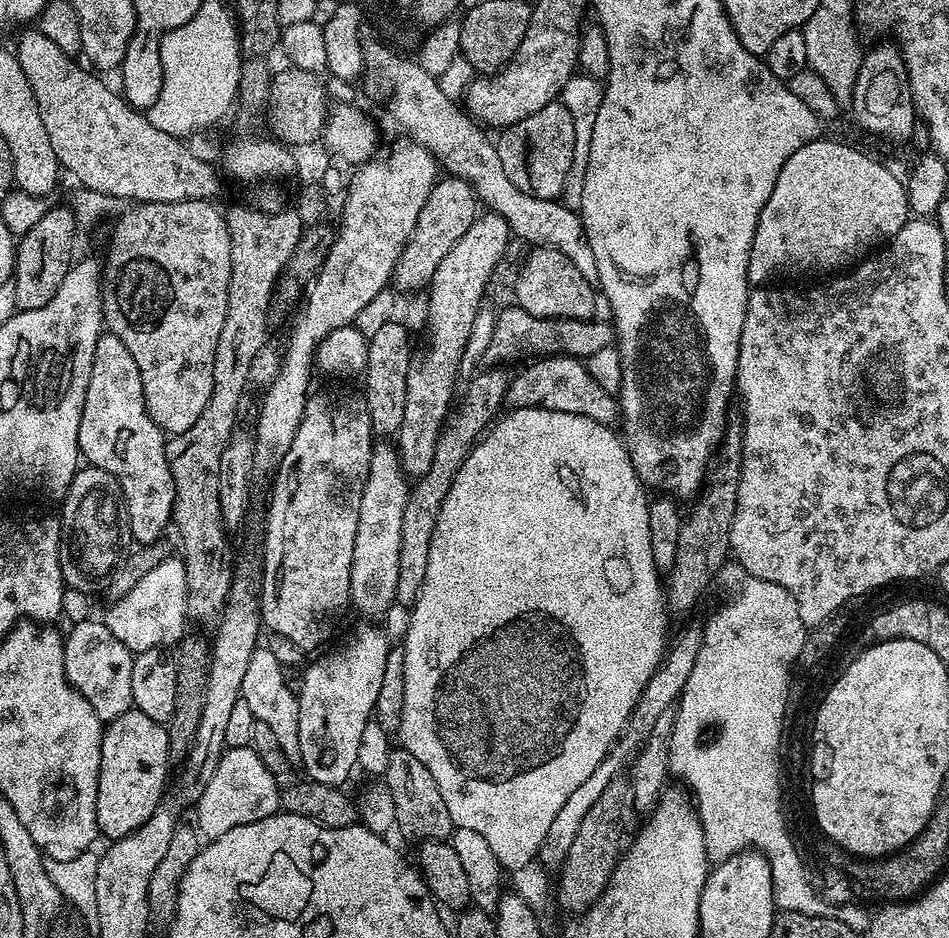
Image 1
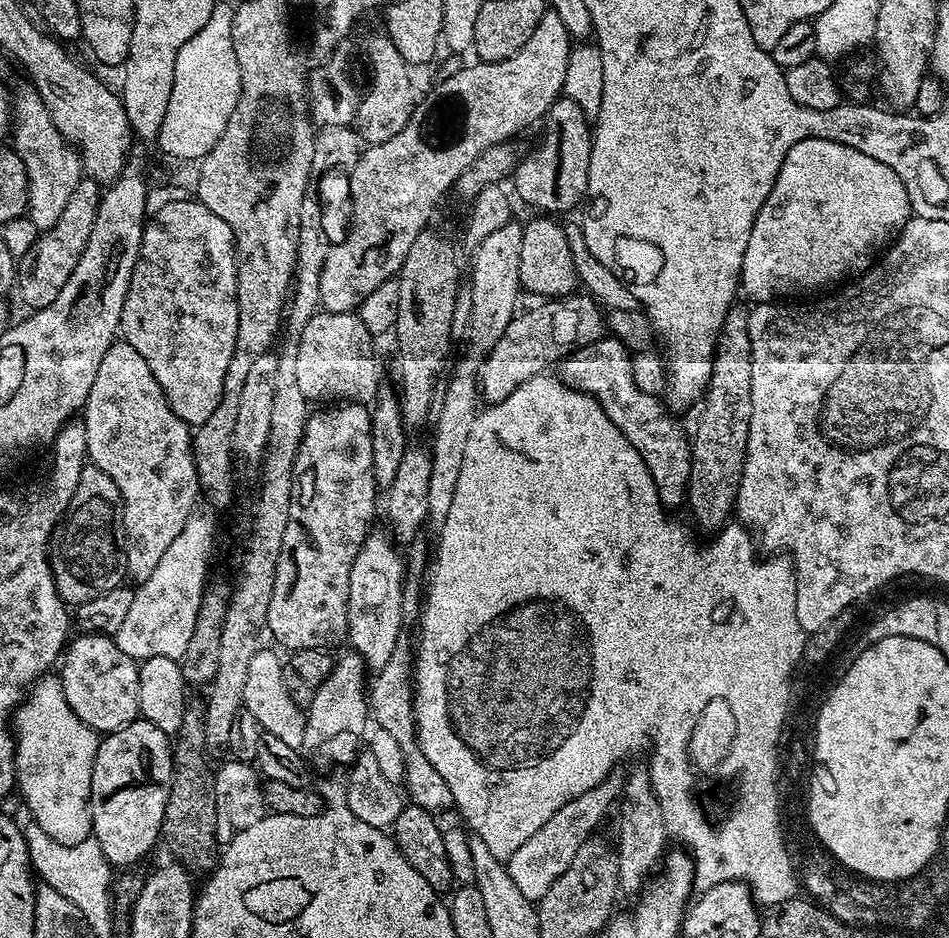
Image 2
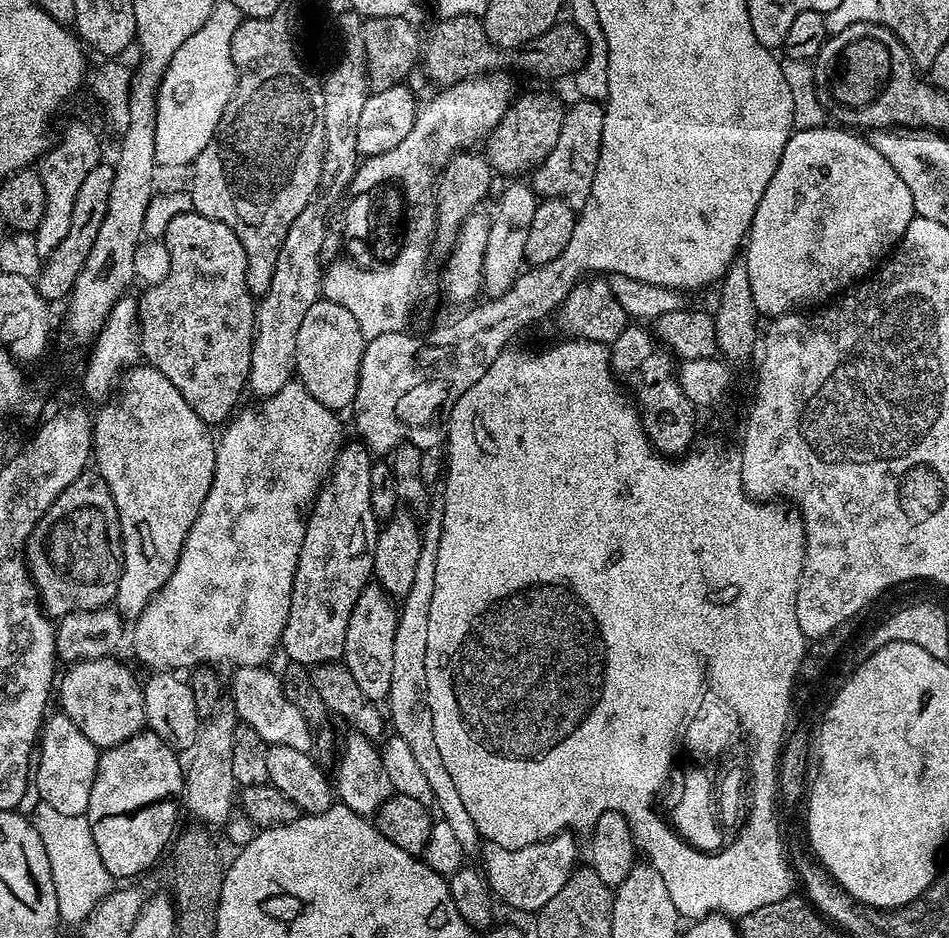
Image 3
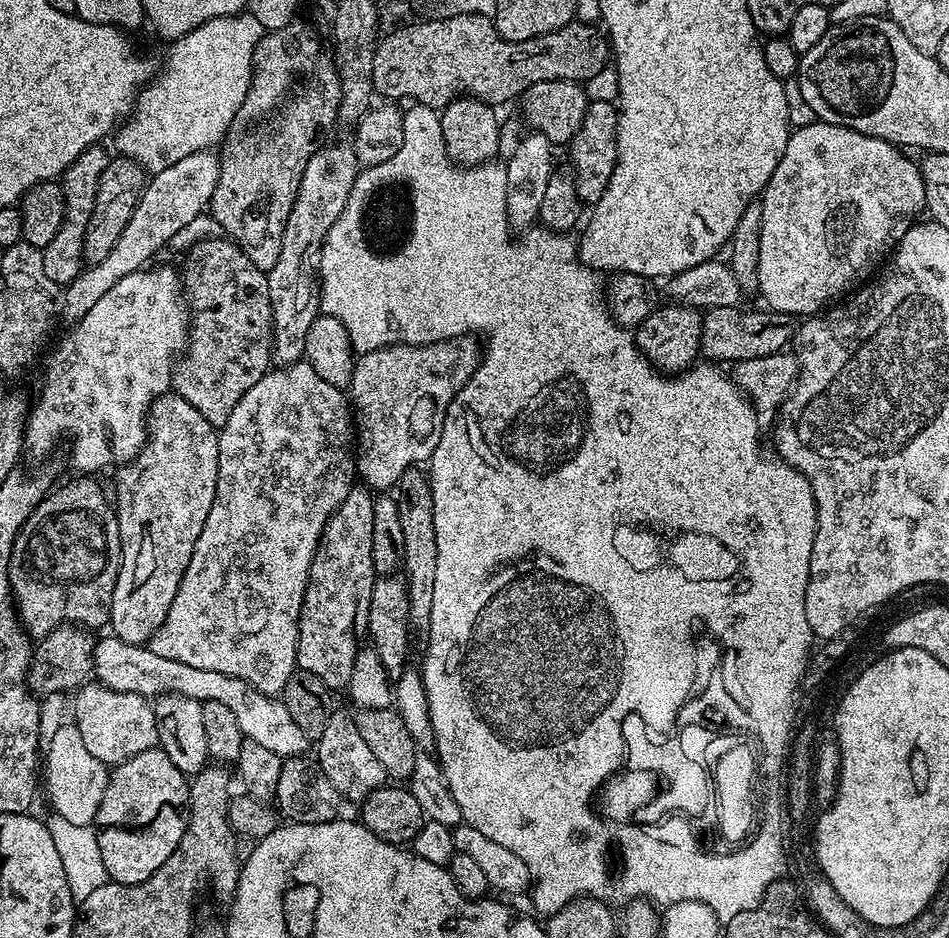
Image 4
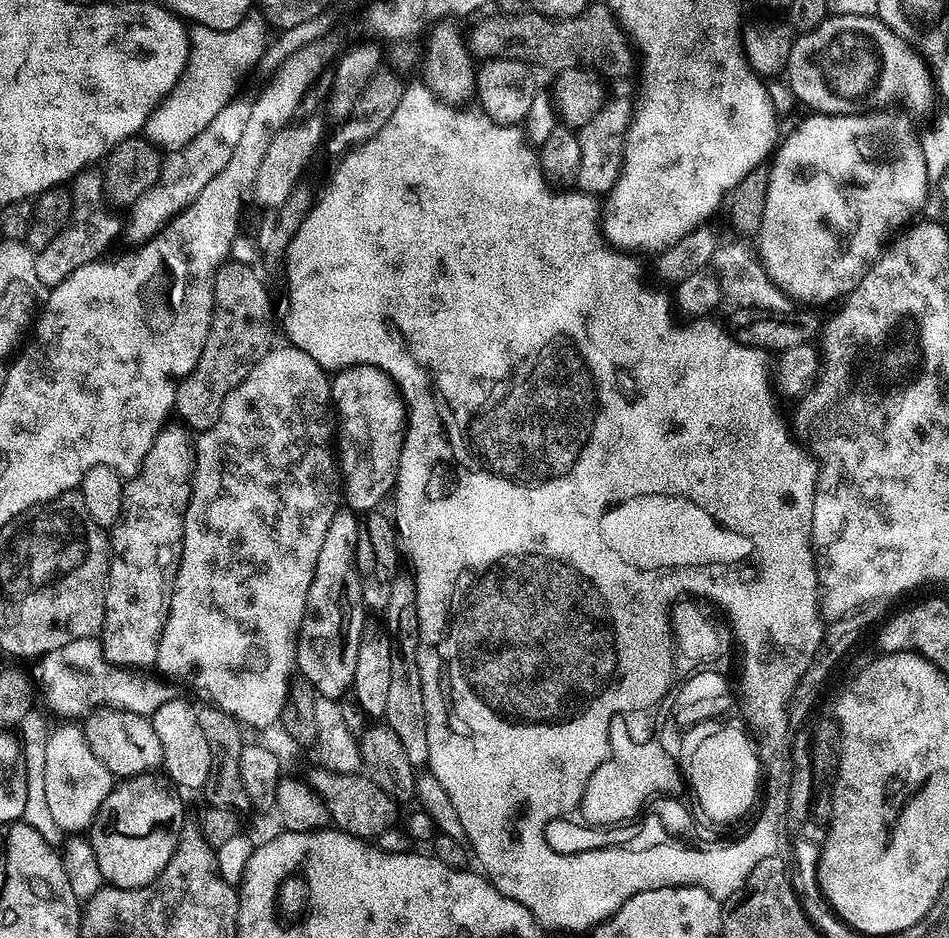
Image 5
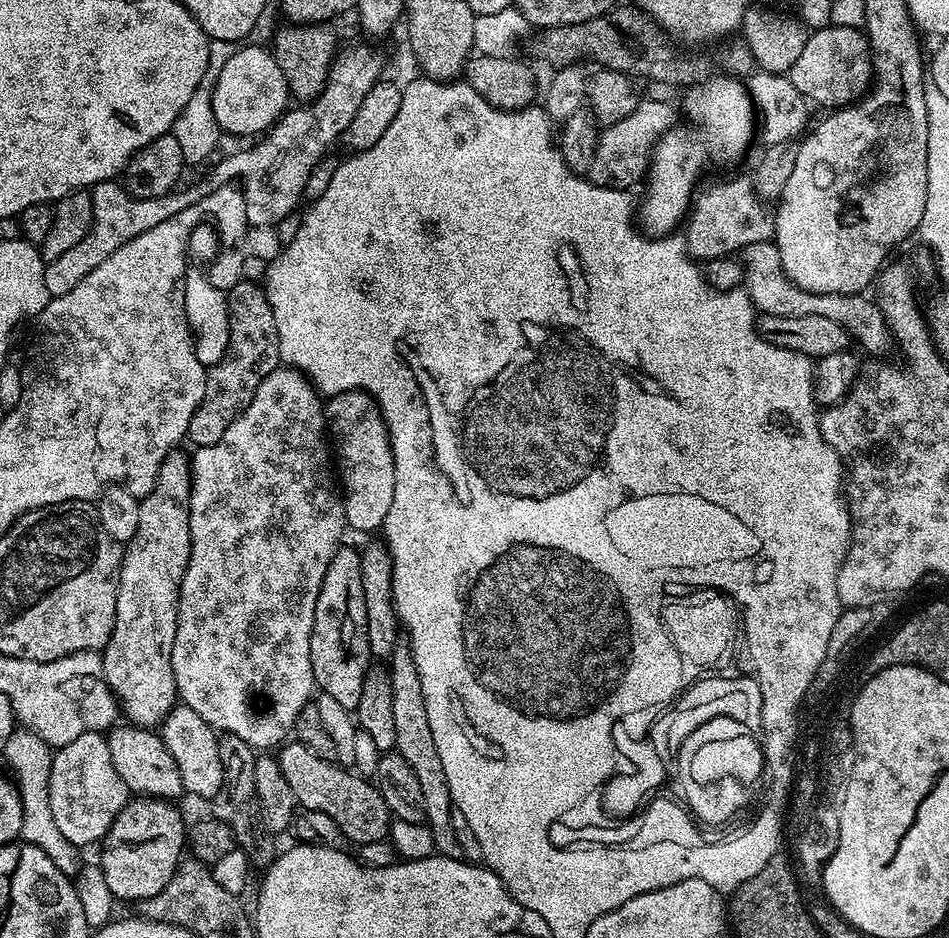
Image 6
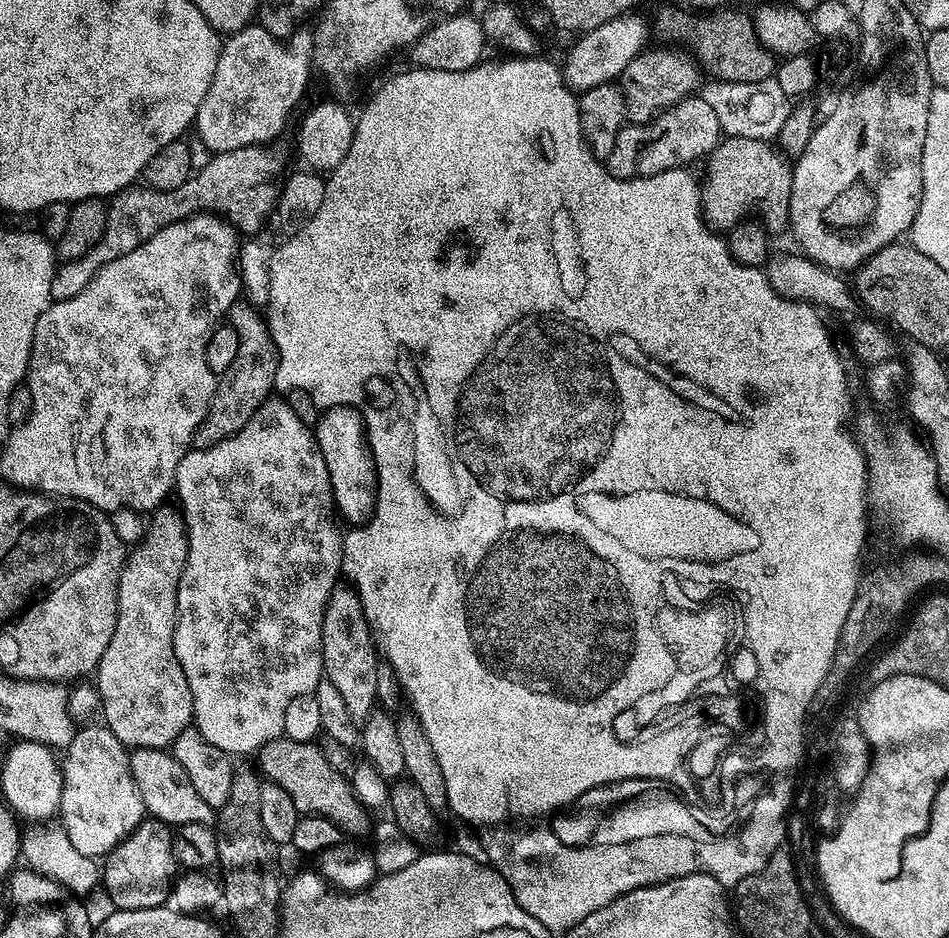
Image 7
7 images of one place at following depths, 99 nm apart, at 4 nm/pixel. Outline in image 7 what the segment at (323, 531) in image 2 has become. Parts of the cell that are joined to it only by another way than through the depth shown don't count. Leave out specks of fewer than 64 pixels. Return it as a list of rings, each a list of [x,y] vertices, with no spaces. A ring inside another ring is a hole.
[[[337,586],[324,607],[322,622],[323,675],[342,693],[342,699],[357,722],[363,722],[377,707],[378,648],[360,596],[351,586]]]

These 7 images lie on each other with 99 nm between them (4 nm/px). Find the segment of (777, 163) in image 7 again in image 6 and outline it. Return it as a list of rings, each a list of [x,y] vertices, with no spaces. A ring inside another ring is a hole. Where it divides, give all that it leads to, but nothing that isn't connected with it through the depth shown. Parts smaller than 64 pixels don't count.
[[[751,175],[732,176],[729,180],[716,180],[713,184],[706,184],[695,193],[690,215],[686,220],[688,253],[693,260],[707,262],[731,257],[751,244],[766,242],[775,237],[775,215],[769,209],[768,212],[764,209],[765,201],[756,192]]]

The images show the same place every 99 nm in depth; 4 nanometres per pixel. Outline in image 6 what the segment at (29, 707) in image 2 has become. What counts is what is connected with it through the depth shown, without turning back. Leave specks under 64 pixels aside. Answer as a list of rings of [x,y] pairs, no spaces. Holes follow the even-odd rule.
[[[105,733],[78,734],[74,742],[55,749],[49,772],[49,800],[54,824],[64,839],[77,846],[103,841],[114,818],[129,799],[126,782],[122,782],[122,778],[118,778],[118,770],[114,770],[114,758],[110,758]]]

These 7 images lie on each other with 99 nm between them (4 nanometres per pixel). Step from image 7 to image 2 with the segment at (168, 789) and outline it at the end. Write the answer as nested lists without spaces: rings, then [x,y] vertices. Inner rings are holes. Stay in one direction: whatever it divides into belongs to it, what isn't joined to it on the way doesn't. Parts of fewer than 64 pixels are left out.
[[[80,634],[69,639],[58,668],[60,685],[70,702],[70,710],[98,734],[117,732],[140,716],[138,674],[140,666],[118,650],[115,639],[98,634]]]

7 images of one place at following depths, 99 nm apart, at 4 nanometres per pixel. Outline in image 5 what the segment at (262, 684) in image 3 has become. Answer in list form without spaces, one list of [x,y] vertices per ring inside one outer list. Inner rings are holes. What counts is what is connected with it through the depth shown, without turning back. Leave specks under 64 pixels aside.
[[[96,636],[78,638],[58,650],[46,654],[43,656],[41,664],[42,680],[46,686],[44,700],[48,703],[50,711],[64,716],[60,718],[84,718],[88,713],[95,712],[97,708],[126,708],[131,712],[151,718],[158,710],[158,706],[175,700],[178,696],[175,686],[172,685],[175,683],[169,682],[163,675],[151,676],[148,673],[151,671],[148,670],[137,670],[135,667],[112,664],[104,656],[103,643]]]

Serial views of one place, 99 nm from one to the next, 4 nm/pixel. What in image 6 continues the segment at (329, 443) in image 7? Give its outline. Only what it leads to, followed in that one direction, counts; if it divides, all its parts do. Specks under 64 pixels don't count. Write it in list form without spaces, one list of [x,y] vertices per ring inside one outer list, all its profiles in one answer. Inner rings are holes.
[[[343,392],[327,397],[324,415],[327,431],[334,441],[335,459],[336,456],[340,459],[338,480],[342,485],[347,527],[356,532],[383,529],[386,514],[390,514],[390,502],[394,502],[394,458],[380,405],[367,392]]]

